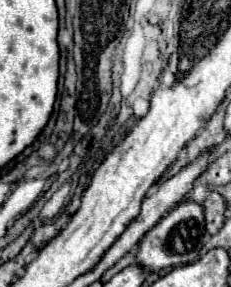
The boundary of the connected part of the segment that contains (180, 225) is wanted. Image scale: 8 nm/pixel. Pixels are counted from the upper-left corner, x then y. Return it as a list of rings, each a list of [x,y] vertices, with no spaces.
[[[182,201],[178,203],[154,229],[150,229],[140,245],[138,245],[138,263],[148,271],[160,271],[168,267],[180,267],[194,263],[200,257],[202,249],[202,237],[206,233],[206,221],[204,221],[204,209],[196,201]]]

